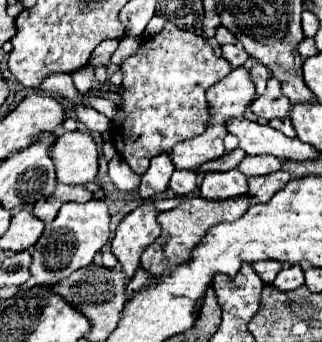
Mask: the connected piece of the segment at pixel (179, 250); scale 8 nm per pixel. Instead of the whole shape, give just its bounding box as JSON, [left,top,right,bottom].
[142,194,252,276]

